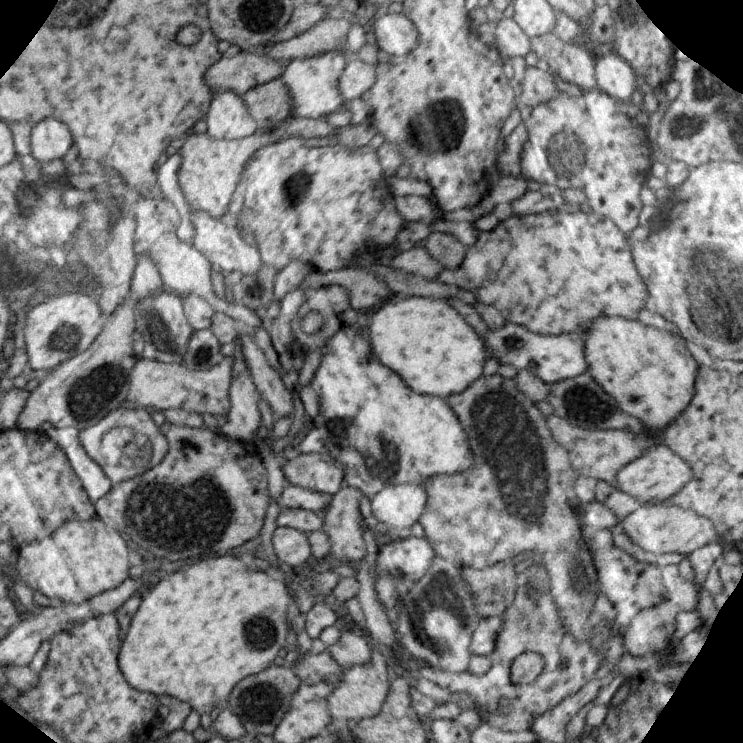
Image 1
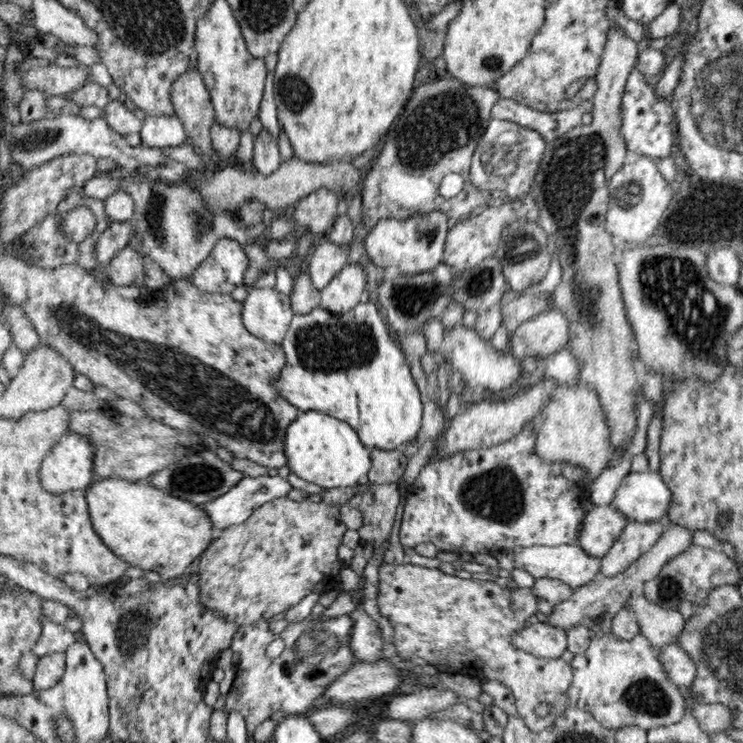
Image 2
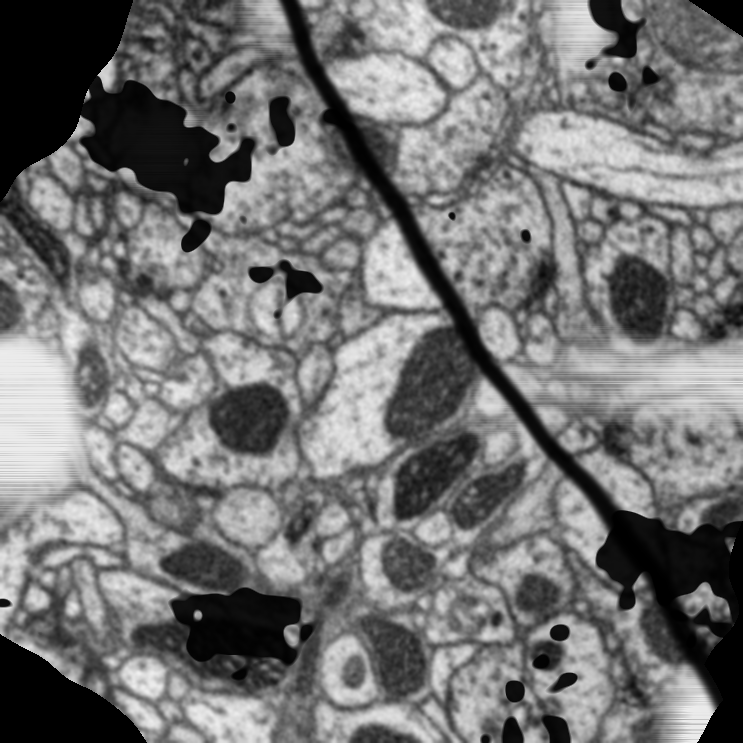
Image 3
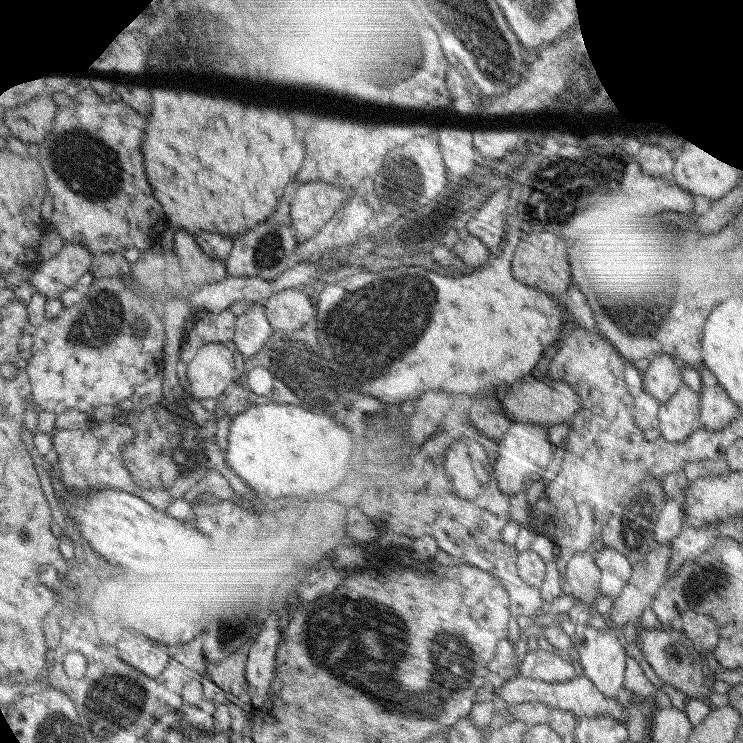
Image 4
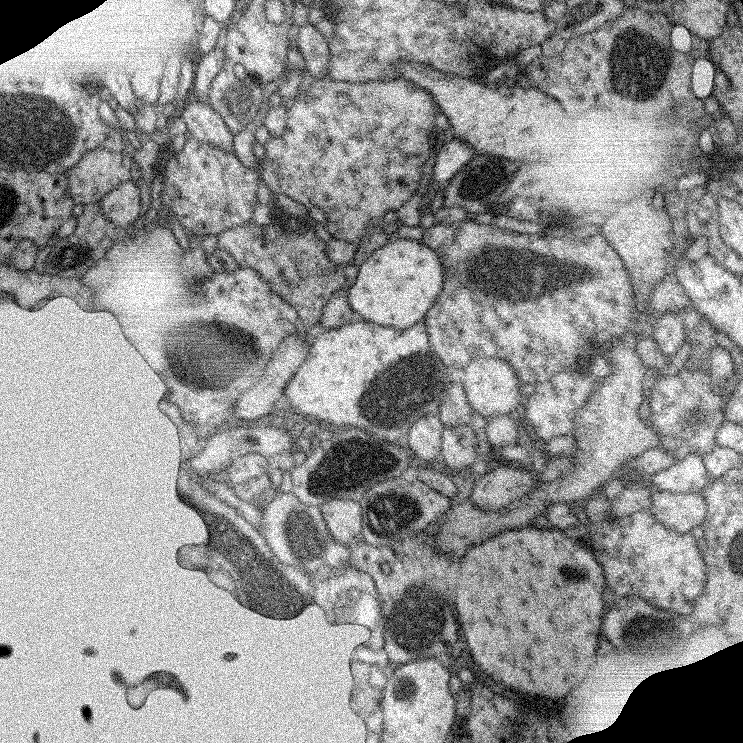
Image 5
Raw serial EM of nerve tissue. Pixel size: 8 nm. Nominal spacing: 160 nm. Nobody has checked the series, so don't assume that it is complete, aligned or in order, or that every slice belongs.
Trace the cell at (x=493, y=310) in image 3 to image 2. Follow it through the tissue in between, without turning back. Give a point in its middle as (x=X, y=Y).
(x=267, y=314)

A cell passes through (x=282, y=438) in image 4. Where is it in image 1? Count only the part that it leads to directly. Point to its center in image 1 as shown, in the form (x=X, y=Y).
(x=435, y=351)

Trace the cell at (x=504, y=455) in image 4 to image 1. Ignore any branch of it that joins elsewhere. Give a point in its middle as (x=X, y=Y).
(x=313, y=82)

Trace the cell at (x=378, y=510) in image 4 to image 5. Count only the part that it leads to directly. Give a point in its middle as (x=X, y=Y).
(x=269, y=251)

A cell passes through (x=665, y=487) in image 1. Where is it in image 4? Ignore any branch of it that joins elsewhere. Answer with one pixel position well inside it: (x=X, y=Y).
(x=144, y=654)

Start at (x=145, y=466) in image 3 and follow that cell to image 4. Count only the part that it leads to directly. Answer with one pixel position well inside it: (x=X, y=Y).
(x=663, y=376)

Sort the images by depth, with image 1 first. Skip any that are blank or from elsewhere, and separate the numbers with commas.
1, 2, 5, 3, 4

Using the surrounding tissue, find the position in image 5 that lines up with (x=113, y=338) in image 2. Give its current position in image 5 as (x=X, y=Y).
(x=597, y=281)

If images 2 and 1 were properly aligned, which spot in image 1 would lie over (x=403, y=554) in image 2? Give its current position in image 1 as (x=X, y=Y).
(x=433, y=198)

